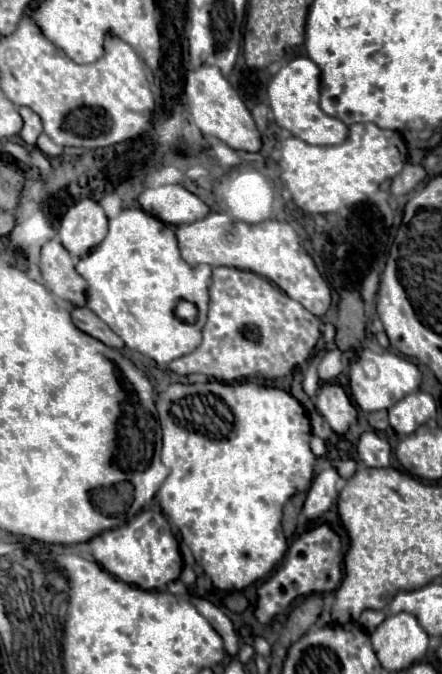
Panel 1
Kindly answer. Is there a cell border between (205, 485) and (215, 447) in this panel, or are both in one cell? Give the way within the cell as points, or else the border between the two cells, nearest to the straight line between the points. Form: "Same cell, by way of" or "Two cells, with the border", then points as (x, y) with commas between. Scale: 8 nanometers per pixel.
Same cell, by way of (201, 480), (199, 466)

